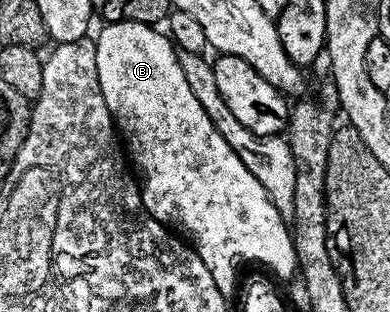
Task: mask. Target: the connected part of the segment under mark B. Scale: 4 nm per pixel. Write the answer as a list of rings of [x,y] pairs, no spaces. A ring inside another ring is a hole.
[[[117,20],[102,26],[99,36],[94,37],[97,78],[105,106],[109,106],[109,114],[121,133],[126,155],[141,177],[143,209],[157,222],[178,230],[184,237],[191,236],[187,238],[201,262],[209,266],[209,274],[213,274],[213,282],[217,282],[217,290],[221,290],[223,296],[232,295],[239,260],[256,260],[279,276],[294,277],[297,265],[288,221],[275,209],[261,182],[249,174],[245,162],[237,158],[229,142],[221,138],[217,126],[213,126],[209,114],[205,114],[205,106],[197,102],[181,70],[175,44],[162,32],[163,37],[158,27],[149,24]]]

